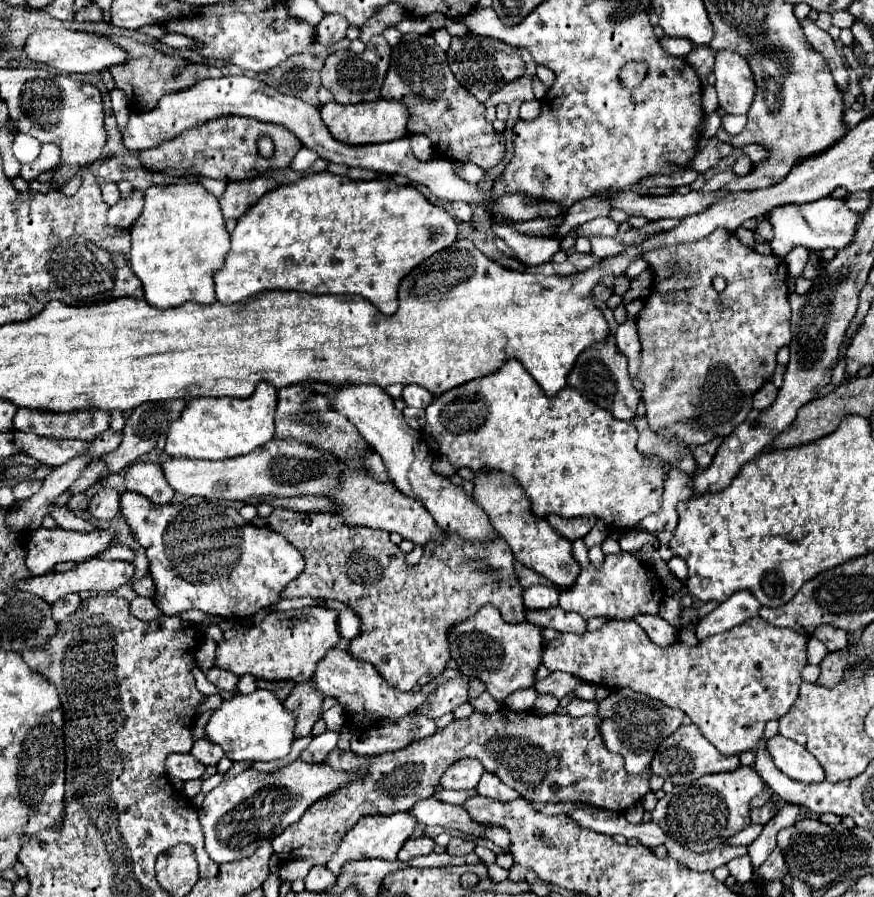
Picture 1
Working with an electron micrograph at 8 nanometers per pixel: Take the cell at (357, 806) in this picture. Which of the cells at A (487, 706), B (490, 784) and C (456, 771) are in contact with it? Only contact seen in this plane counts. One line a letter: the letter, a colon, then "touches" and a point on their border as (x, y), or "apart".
A: touches (485, 712)
B: touches (504, 782)
C: touches (460, 759)

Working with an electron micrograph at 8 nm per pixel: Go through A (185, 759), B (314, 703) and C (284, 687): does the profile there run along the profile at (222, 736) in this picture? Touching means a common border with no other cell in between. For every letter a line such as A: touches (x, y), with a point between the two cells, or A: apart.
A: apart
B: touches (294, 718)
C: touches (273, 691)

